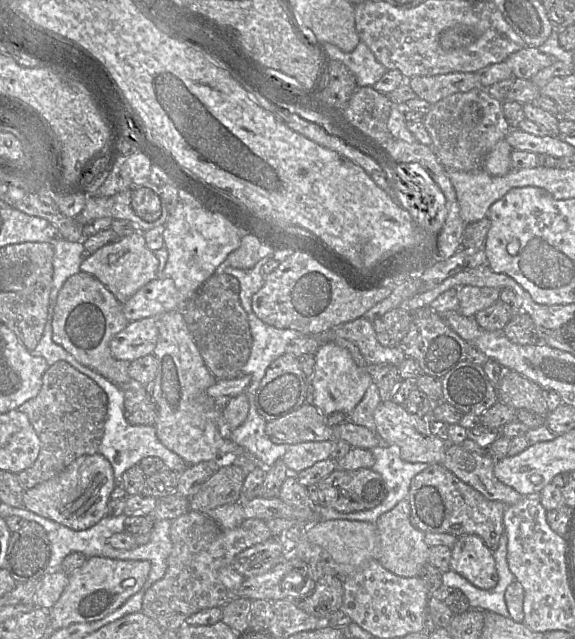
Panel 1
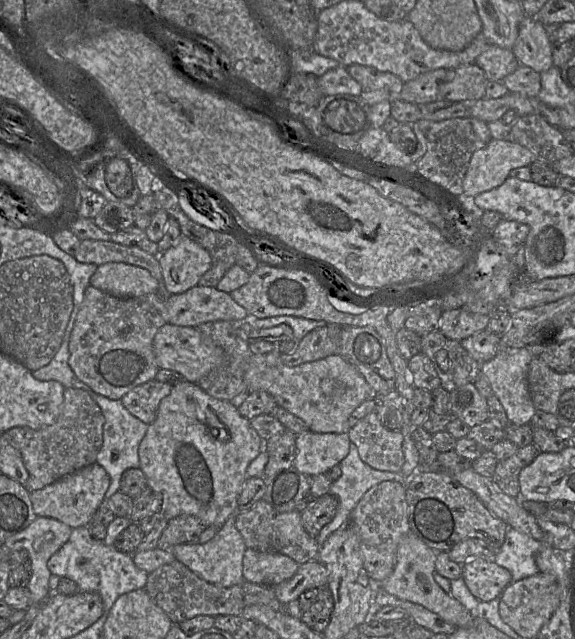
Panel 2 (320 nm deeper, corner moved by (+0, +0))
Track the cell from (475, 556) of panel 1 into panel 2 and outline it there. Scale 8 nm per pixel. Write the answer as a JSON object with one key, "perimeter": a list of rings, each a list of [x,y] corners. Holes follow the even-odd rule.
{"perimeter":[[[482,557],[462,564],[462,578],[470,592],[484,602],[498,597],[512,583],[509,570],[496,564],[493,559]]]}

